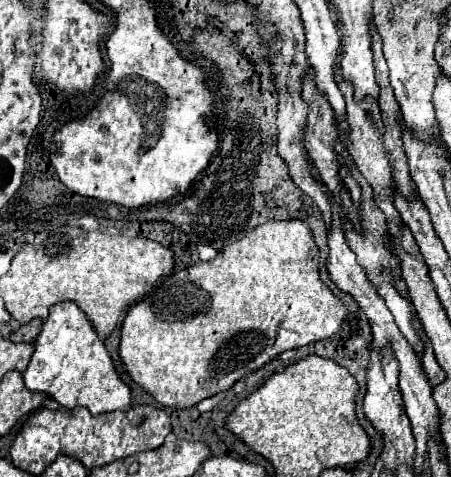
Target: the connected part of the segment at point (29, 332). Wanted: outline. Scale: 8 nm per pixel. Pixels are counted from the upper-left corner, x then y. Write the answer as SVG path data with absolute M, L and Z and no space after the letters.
M30 320L28 324L24 324L24 326L20 326L18 330L14 330L14 332L10 334L10 340L32 344L32 342L36 340L36 336L40 334L40 328L42 328L42 320Z

